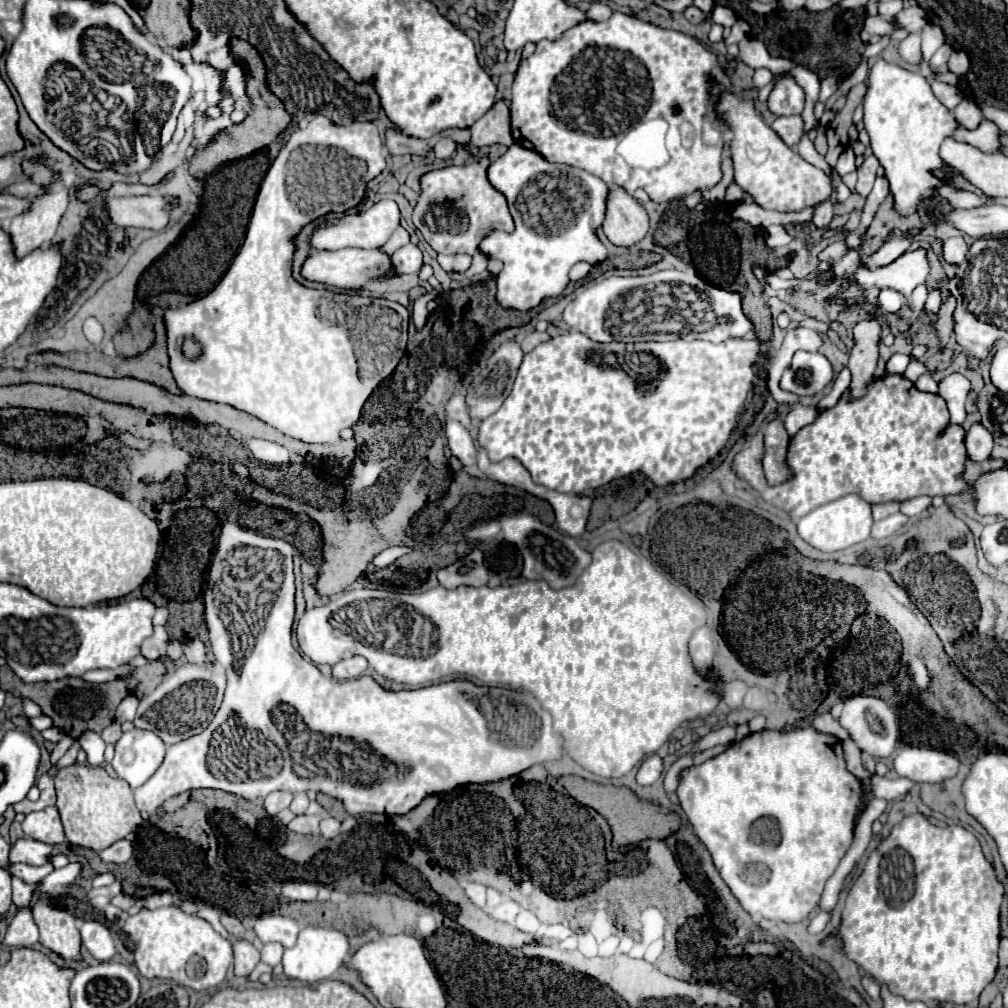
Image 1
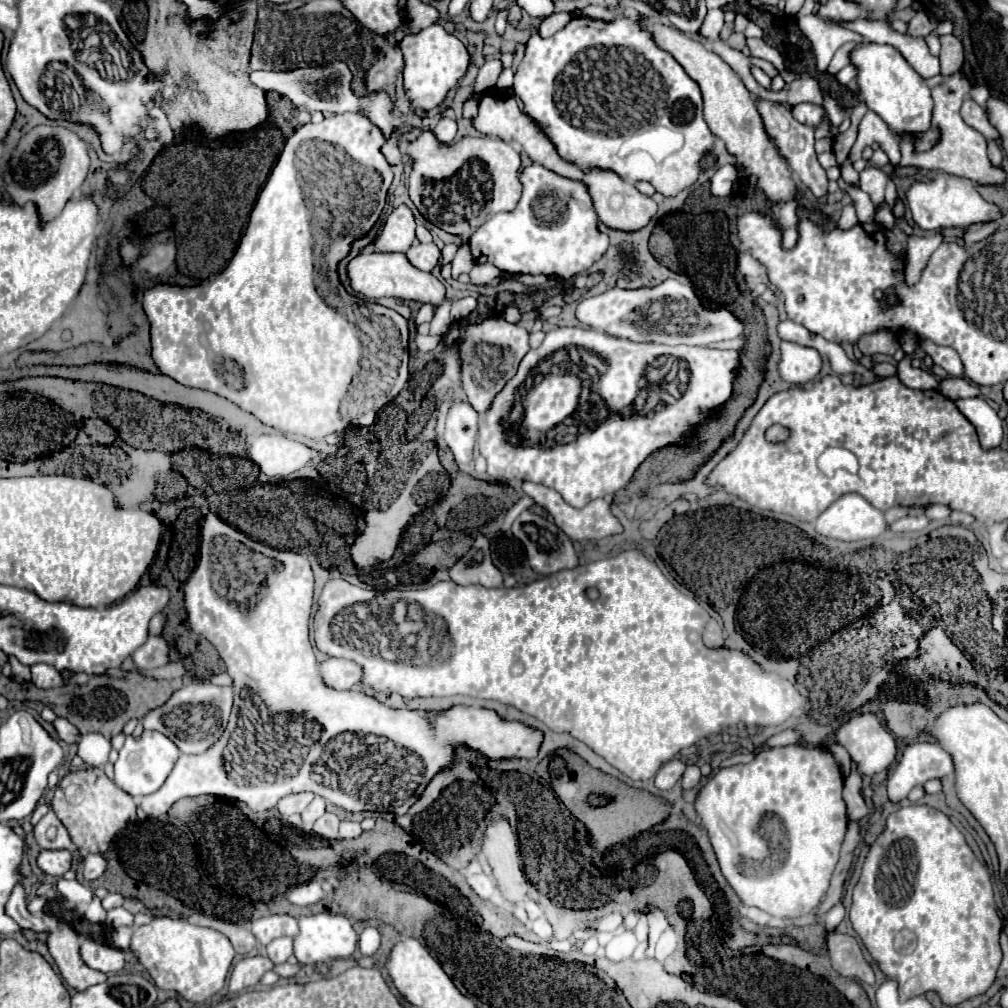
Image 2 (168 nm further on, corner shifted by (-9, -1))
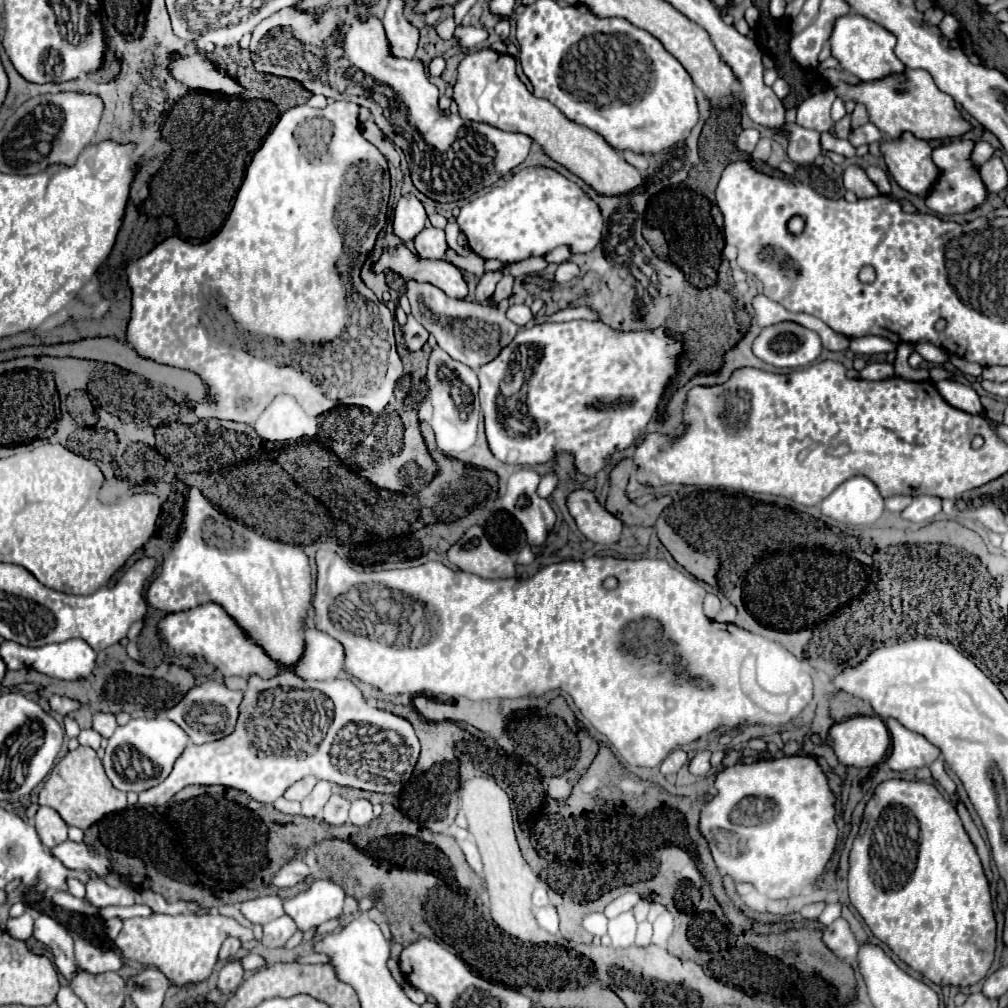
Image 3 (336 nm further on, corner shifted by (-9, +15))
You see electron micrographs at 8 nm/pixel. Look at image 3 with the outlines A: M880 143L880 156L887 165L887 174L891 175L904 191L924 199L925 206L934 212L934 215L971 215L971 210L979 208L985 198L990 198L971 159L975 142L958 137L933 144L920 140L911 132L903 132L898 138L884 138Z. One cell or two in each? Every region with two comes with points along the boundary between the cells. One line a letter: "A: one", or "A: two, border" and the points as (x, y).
A: two, border (933, 144), (931, 147), (931, 159), (938, 169), (938, 173), (924, 198)

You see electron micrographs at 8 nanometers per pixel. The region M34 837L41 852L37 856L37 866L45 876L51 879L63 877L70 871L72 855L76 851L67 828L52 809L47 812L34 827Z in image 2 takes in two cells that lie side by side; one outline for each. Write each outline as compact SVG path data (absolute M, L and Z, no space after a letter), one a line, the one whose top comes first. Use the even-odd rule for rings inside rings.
M52 809L37 822L33 833L37 845L43 850L77 850L67 828Z
M66 849L40 850L37 856L37 866L45 876L51 874L51 879L63 877L65 872L70 871L73 852Z

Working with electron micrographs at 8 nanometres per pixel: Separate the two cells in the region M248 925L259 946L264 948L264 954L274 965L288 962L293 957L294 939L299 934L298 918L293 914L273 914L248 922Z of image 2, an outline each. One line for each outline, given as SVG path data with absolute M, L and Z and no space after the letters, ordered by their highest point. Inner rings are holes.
M273 914L273 916L265 916L265 918L248 922L248 925L259 946L263 948L276 938L287 936L295 939L299 934L298 918L293 914L291 916Z
M276 938L264 948L264 954L274 962L274 965L288 962L294 955L294 938Z

